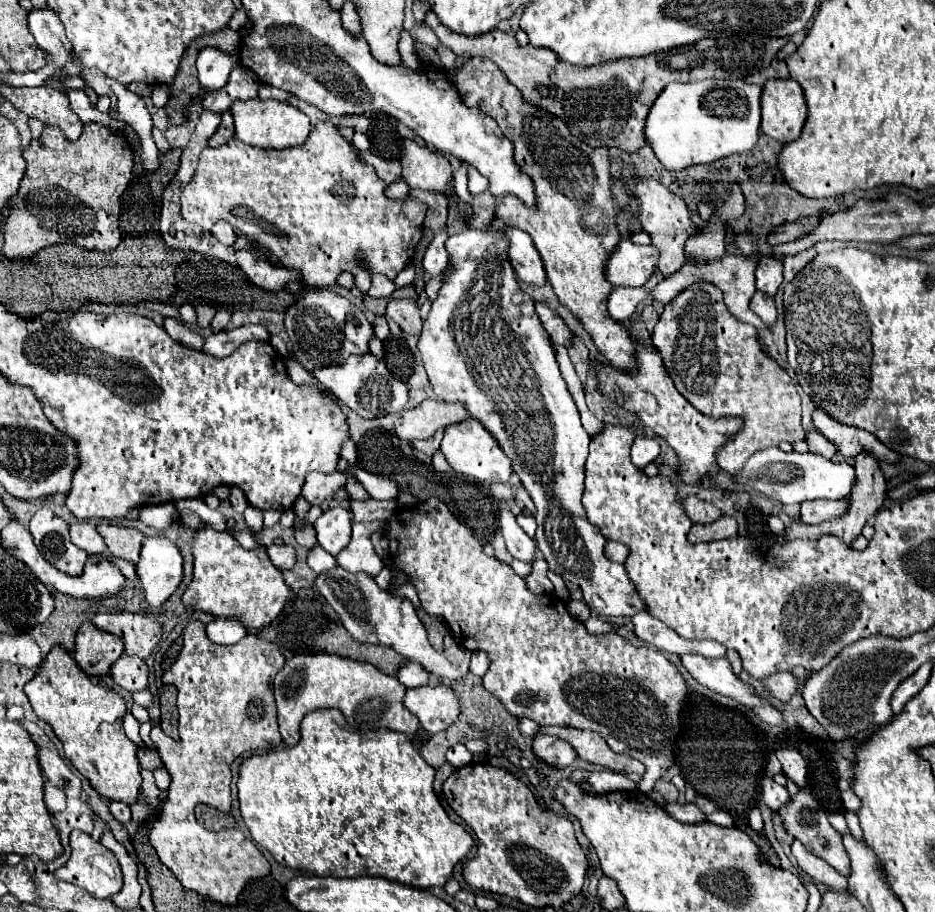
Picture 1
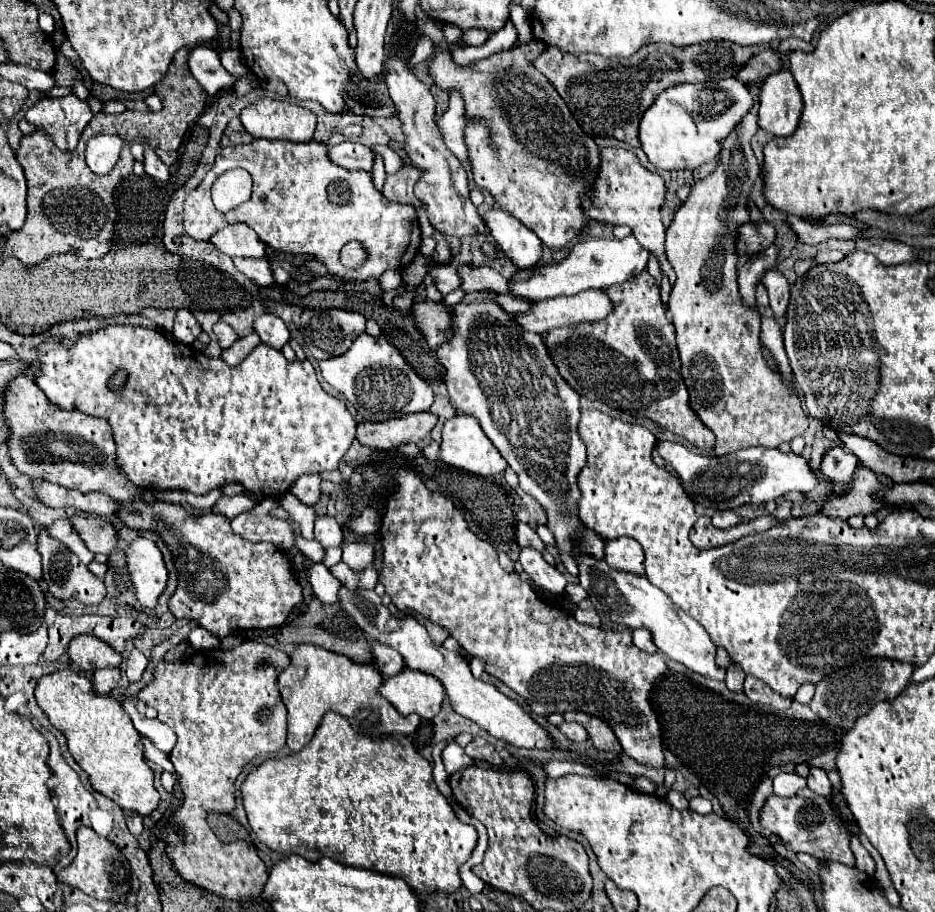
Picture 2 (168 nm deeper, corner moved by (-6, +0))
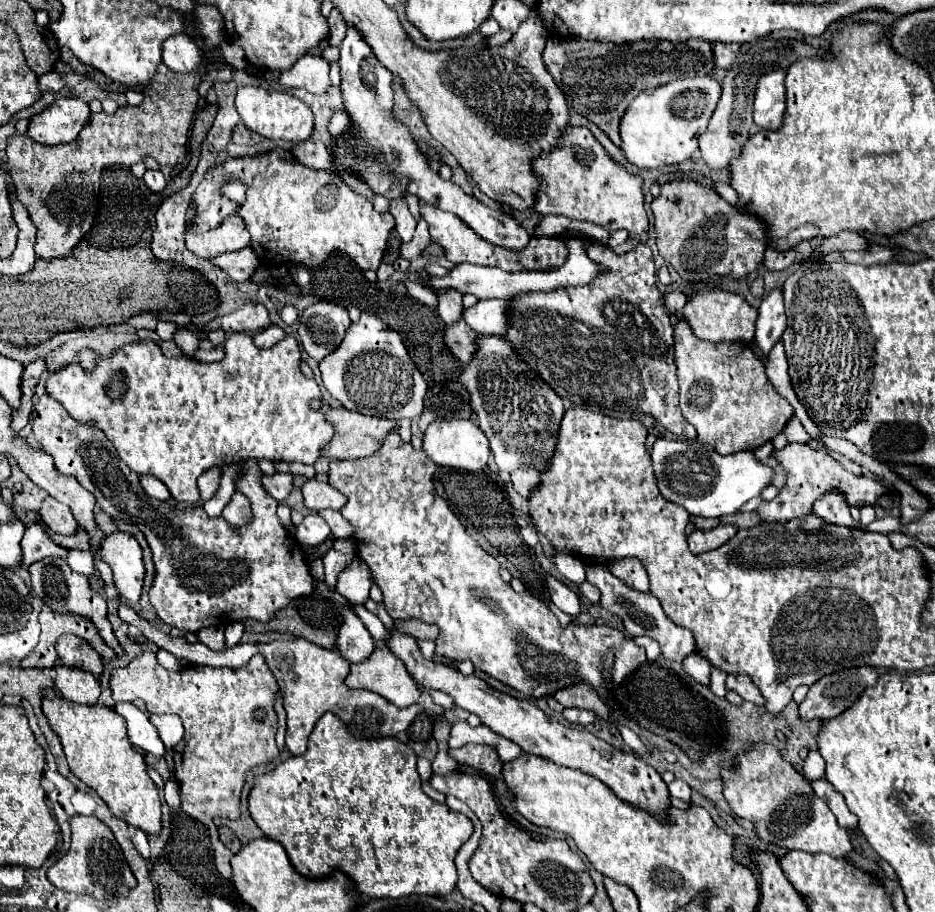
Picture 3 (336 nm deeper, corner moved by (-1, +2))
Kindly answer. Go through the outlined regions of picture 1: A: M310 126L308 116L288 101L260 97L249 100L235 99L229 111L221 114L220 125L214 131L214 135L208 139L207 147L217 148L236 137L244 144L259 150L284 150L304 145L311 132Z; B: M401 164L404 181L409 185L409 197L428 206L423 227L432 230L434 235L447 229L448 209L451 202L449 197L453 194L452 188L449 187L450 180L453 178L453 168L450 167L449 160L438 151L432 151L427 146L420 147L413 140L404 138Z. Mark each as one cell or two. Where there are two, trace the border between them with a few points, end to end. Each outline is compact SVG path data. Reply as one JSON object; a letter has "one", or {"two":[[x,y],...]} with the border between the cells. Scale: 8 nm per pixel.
{"A":{"two":[[230,111],[232,129],[235,136]]},"B":{"two":[[409,188],[417,187],[439,191],[448,197]]}}

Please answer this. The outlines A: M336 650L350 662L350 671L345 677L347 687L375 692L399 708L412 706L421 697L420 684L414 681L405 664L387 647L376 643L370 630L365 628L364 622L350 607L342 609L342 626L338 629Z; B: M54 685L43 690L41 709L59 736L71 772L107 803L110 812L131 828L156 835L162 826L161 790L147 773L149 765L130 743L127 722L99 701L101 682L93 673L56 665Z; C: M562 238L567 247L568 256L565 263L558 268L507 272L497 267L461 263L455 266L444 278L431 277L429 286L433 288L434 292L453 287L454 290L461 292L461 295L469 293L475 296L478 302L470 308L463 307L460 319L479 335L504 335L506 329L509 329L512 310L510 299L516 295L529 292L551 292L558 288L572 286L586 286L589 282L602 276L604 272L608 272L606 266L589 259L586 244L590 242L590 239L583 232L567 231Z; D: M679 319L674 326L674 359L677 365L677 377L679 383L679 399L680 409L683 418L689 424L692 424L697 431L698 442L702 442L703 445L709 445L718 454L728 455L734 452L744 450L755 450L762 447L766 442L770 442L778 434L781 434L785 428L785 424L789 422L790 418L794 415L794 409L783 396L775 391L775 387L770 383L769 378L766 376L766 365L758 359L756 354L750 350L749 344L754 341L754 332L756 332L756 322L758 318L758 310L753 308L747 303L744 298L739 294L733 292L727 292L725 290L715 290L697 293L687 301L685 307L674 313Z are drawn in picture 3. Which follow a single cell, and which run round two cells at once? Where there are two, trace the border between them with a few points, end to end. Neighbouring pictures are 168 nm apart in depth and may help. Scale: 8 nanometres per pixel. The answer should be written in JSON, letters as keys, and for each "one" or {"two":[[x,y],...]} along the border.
{"A":{"two":[[379,644],[367,658],[359,663],[350,664]]},"B":{"two":[[55,684],[57,690],[71,701],[79,704],[97,703]]},"C":{"two":[[478,300],[481,298],[505,298],[509,300]]},"D":{"two":[[679,319],[683,318],[689,324],[692,333],[706,341],[739,340],[748,345]]}}

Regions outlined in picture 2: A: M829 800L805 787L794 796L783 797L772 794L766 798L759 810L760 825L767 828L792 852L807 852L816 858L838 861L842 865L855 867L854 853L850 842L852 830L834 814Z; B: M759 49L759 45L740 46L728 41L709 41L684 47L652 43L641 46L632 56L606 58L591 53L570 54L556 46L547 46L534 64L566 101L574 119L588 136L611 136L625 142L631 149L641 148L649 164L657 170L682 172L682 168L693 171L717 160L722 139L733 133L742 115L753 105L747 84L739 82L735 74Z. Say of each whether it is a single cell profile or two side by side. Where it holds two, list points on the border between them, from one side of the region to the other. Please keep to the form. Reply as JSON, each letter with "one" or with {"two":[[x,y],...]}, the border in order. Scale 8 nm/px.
{"A":"one","B":{"two":[[734,77],[710,77],[701,82],[666,87],[641,115],[636,135],[641,147]]}}

